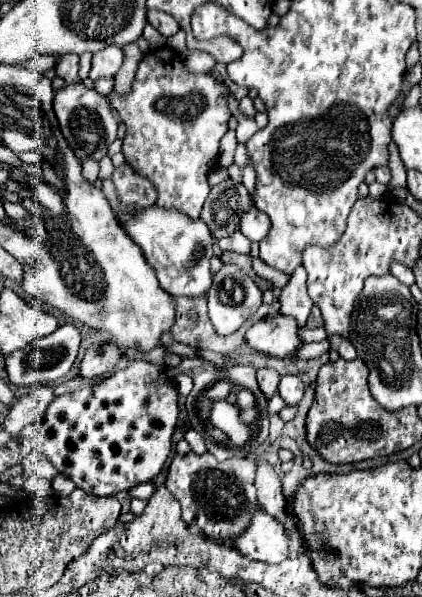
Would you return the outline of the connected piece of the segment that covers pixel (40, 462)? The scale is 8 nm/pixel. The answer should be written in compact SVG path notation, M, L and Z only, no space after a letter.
M34 448L22 462L20 462L20 466L22 466L22 470L24 470L24 474L38 474L38 476L42 476L42 478L46 478L46 480L52 480L56 474L58 474L58 470L54 470L54 466L50 466L50 460L42 454L42 450L38 450L38 448Z

